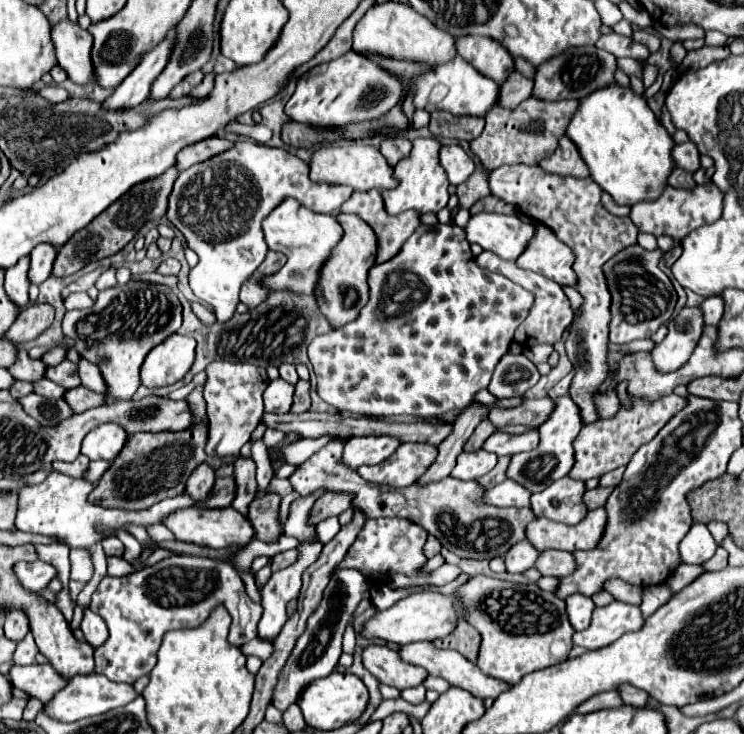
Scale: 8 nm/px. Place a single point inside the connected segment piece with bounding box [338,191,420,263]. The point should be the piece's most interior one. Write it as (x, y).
(392, 230)

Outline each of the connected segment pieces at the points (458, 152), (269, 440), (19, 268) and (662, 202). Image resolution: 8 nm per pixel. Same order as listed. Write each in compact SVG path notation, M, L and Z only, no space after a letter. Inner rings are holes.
M442 145L440 163L446 169L452 185L460 185L468 181L468 177L476 171L474 159L460 145Z
M266 429L266 433L264 433L264 445L266 445L268 449L276 447L276 445L278 445L278 443L282 443L284 439L286 439L286 433L282 433L282 431Z
M30 257L20 259L14 267L10 267L10 271L6 271L6 293L8 297L18 305L18 307L26 307L28 301L28 285L30 281L26 279L26 267L30 267Z
M714 183L696 185L694 189L666 187L666 191L656 201L636 203L634 211L630 211L630 219L644 233L652 233L656 237L658 235L668 235L674 241L682 241L690 231L694 231L694 229L698 229L706 223L714 223L720 217L722 199L724 199L724 195Z

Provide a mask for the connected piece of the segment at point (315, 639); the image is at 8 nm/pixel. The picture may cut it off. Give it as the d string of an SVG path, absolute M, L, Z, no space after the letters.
M342 569L330 579L320 607L308 619L308 629L298 639L290 659L286 661L286 665L280 673L276 687L274 687L272 705L276 709L286 711L288 705L300 697L300 693L304 691L306 685L310 685L314 679L326 677L334 671L334 667L340 659L340 653L342 653L342 633L344 633L346 625L350 623L350 617L352 617L354 609L358 607L358 603L362 599L370 597L370 587L372 587L370 581L356 569Z

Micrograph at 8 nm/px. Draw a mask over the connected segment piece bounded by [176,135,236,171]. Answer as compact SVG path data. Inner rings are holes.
M214 135L214 139L202 139L198 143L192 143L186 149L182 149L178 153L176 165L178 165L180 171L184 171L184 169L188 169L194 163L200 163L200 161L206 161L206 159L218 155L218 153L224 153L234 143L236 141L230 141L230 139L224 139L224 137L218 137L218 135Z

